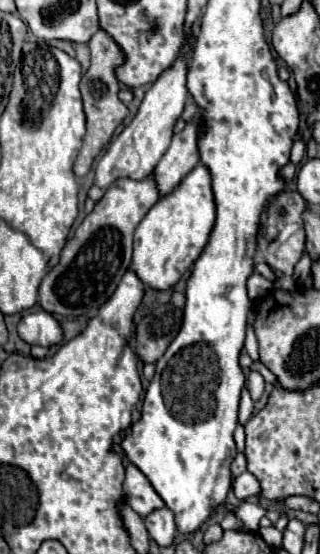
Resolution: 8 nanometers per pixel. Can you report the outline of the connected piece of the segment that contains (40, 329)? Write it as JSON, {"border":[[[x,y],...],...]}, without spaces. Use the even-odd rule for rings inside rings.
{"border":[[[43,309],[25,313],[17,325],[17,333],[25,343],[43,347],[51,347],[59,343],[63,337],[63,331],[55,317]]]}

